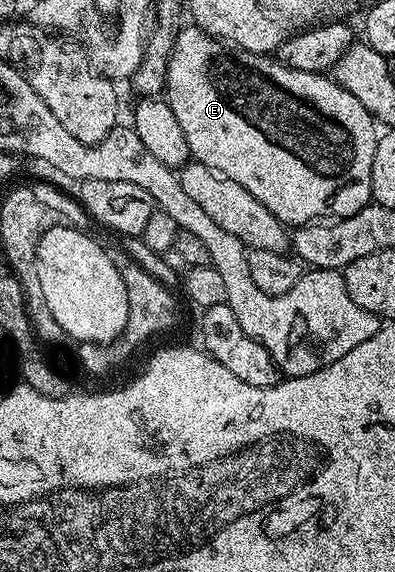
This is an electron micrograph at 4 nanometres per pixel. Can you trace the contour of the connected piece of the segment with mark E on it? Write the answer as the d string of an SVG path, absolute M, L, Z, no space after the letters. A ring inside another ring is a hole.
M184 27L176 35L164 87L168 106L170 111L174 111L183 133L186 134L186 143L190 147L192 157L208 169L217 169L222 171L222 175L230 175L234 183L242 183L242 187L246 187L246 191L250 191L250 195L254 195L254 199L258 199L258 203L262 203L262 207L266 207L266 211L270 211L279 221L283 221L285 226L299 227L309 223L320 223L325 219L349 217L365 209L372 201L372 164L378 125L366 111L366 107L362 107L362 103L358 103L358 99L354 99L354 95L350 95L350 91L343 89L337 81L333 81L331 76L310 71L294 71L294 67L277 60L275 56L237 49L206 35L201 29Z

